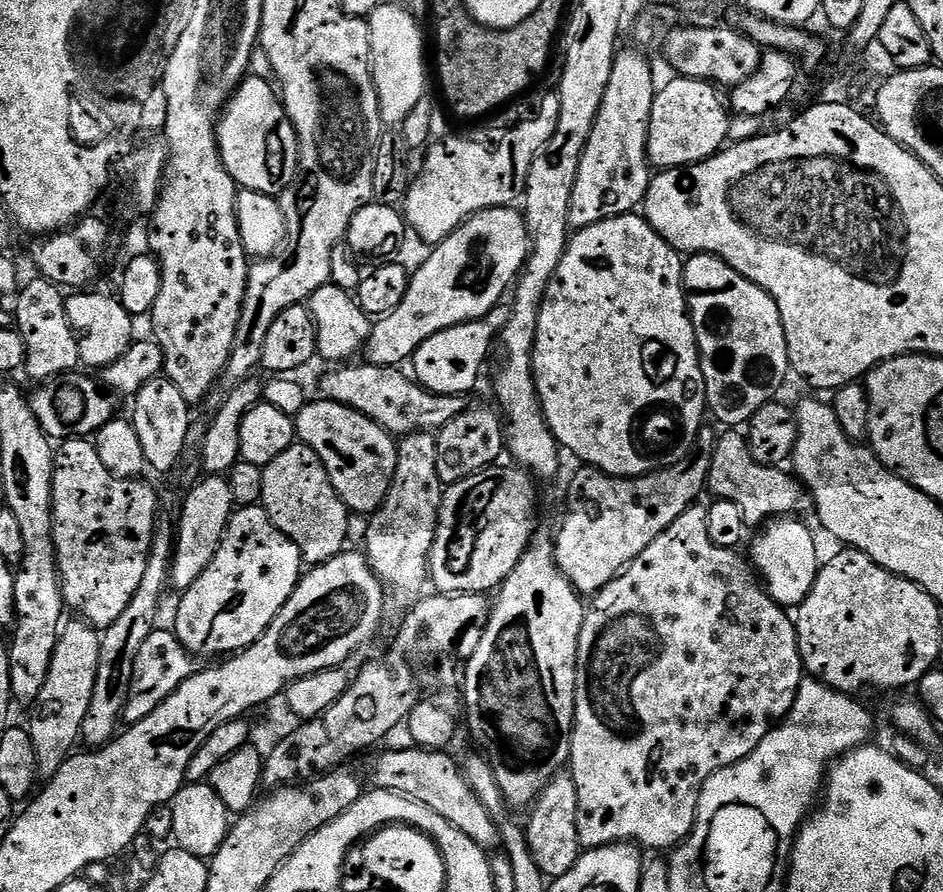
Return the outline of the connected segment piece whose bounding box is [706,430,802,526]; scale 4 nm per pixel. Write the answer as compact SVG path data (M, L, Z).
M728 430L725 432L728 433L721 440L719 437L712 449L712 465L708 471L707 491L709 493L712 491L711 495L713 497L734 502L738 506L738 510L742 510L742 518L749 526L760 526L773 518L791 517L795 513L792 511L800 504L800 492L802 493L800 481L796 479L791 471L785 470L783 467L767 468L758 463L748 448L747 439L741 433L740 436L736 433L739 431Z

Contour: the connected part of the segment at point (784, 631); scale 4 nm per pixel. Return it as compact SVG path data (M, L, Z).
M700 502L686 509L665 532L650 542L650 546L646 546L646 550L642 550L642 554L638 554L638 558L634 558L632 564L598 593L584 613L576 659L576 713L572 723L570 775L578 790L576 825L581 845L585 849L635 842L645 849L672 850L683 844L692 833L696 821L696 807L702 786L718 770L745 760L756 749L758 742L766 738L770 729L787 716L794 706L800 683L806 679L793 617L779 604L775 604L751 563L745 557L743 560L739 551L714 546L714 542L710 542L710 534L706 534L707 513L707 507Z

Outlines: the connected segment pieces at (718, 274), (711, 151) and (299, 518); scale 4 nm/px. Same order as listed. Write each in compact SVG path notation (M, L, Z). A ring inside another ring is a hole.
M703 254L684 260L684 295L700 351L707 411L728 424L724 426L747 425L762 406L777 399L776 391L790 376L788 343L776 299L742 278L725 260Z
M681 76L673 78L657 91L651 106L647 154L649 165L656 170L681 168L708 160L721 151L729 139L730 114L725 103L723 106L718 90L709 81Z
M299 442L292 444L274 462L270 462L264 470L264 499L262 506L272 519L272 524L286 534L286 538L293 540L300 551L301 561L305 565L315 566L325 564L330 558L340 555L345 551L344 539L348 536L348 519L350 513L348 507L340 501L340 496L334 490L318 454L310 450L305 444Z

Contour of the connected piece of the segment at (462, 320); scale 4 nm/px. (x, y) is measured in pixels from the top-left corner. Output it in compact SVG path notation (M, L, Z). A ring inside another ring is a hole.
M519 207L487 208L475 212L469 220L458 225L441 244L435 245L432 252L420 264L417 272L411 273L406 298L388 316L381 316L373 323L372 332L366 345L367 363L383 368L395 368L403 365L403 360L411 361L415 352L428 338L437 334L456 330L459 324L468 324L471 320L480 320L496 308L496 303L509 295L524 264L532 250L532 239L528 233L528 224Z

